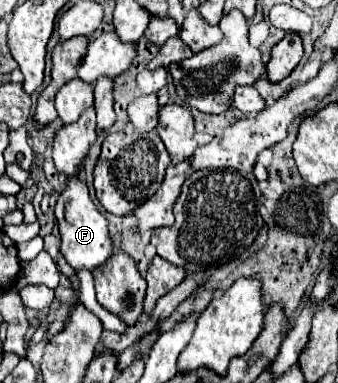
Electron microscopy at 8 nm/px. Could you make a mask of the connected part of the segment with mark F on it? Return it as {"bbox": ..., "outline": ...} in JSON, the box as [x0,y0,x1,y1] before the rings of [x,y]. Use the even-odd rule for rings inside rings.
{"bbox":[56,176,112,270],"outline":[[[68,176],[66,186],[58,196],[56,202],[56,220],[62,236],[60,252],[68,260],[72,268],[86,268],[94,270],[102,266],[112,254],[112,240],[108,236],[108,220],[96,210],[94,202],[90,200],[90,192],[86,182],[80,176]]]}

